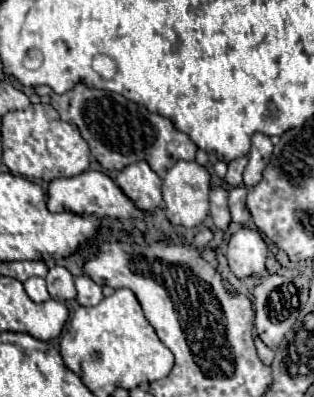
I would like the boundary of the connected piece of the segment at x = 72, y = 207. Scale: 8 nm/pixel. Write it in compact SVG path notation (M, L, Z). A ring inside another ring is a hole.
M84 170L74 178L54 178L46 188L46 206L50 212L74 212L98 218L142 218L144 212L138 210L128 196L116 186L116 182L96 170Z

